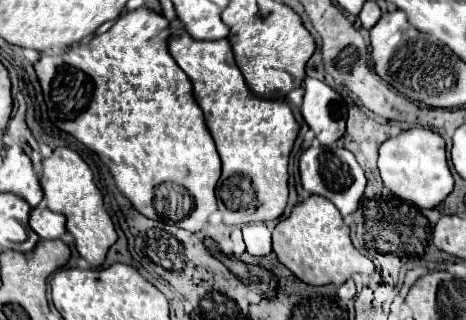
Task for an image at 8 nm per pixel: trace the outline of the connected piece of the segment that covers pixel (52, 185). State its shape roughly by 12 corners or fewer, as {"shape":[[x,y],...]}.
{"shape":[[70,148],[42,162],[44,198],[76,250],[102,266],[114,224],[90,166]]}

